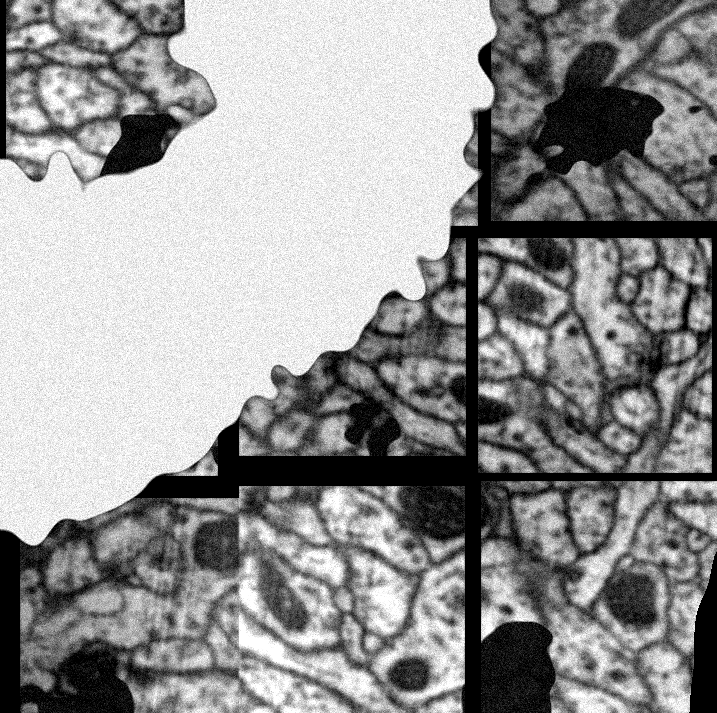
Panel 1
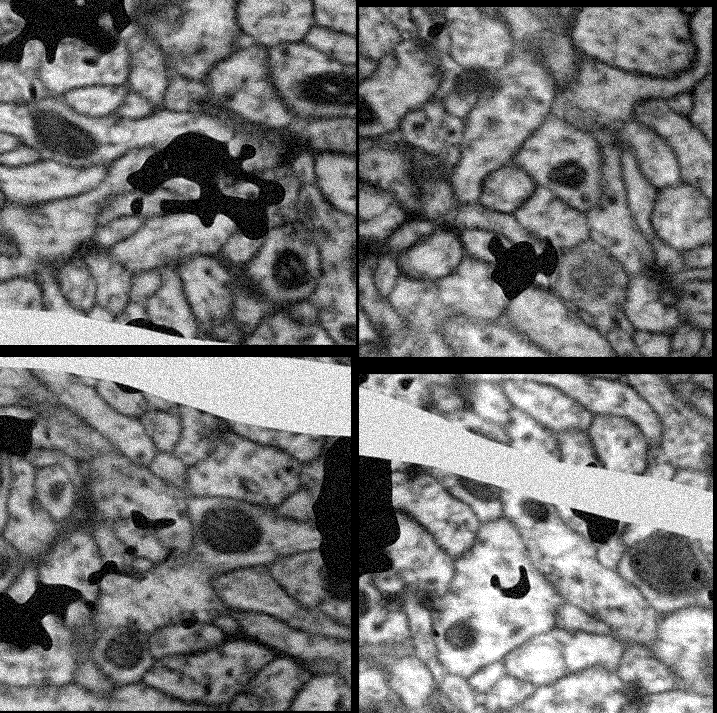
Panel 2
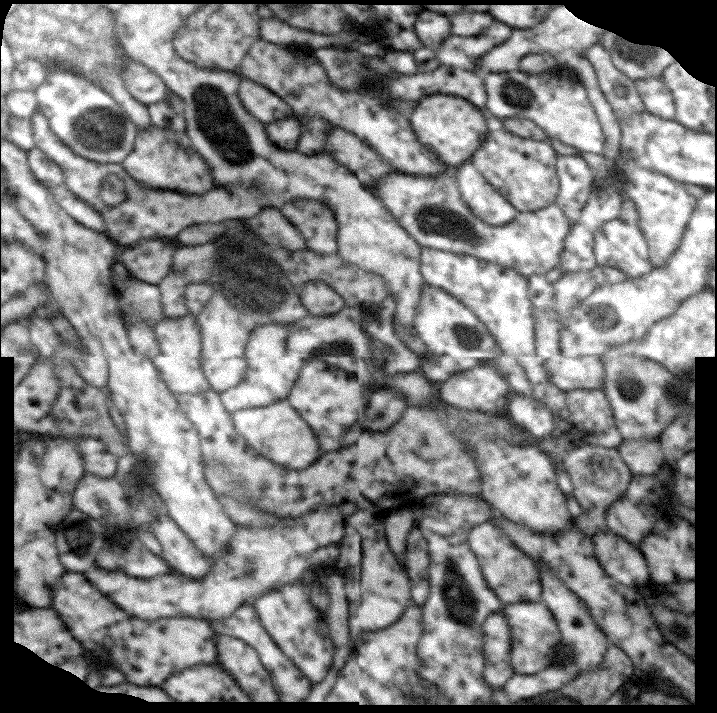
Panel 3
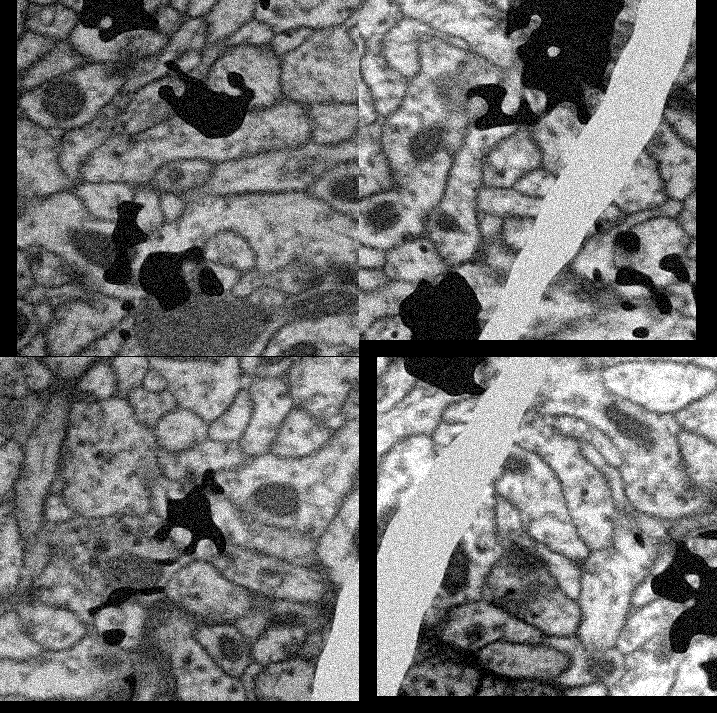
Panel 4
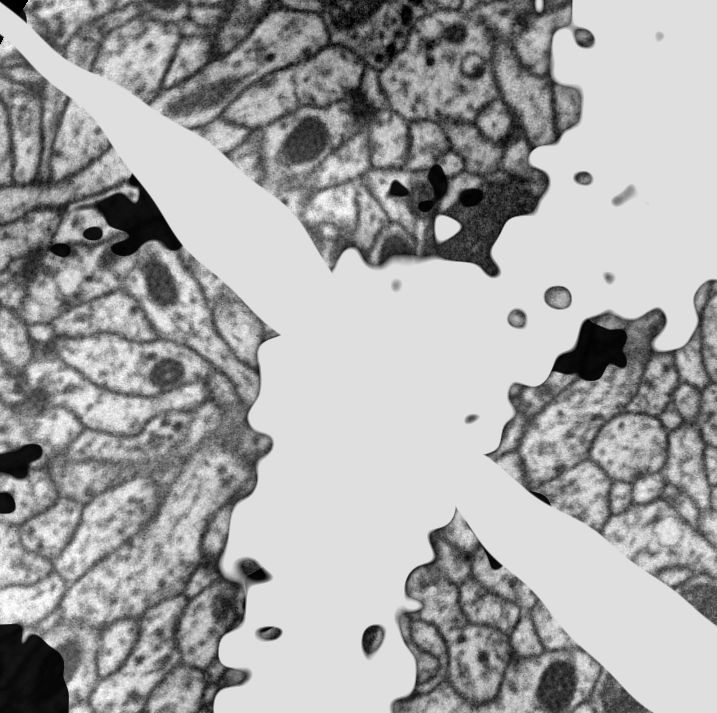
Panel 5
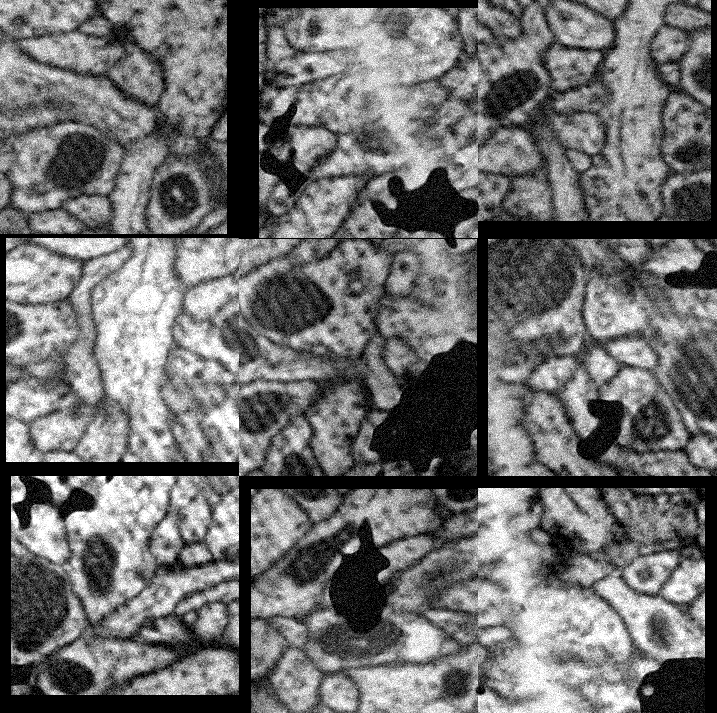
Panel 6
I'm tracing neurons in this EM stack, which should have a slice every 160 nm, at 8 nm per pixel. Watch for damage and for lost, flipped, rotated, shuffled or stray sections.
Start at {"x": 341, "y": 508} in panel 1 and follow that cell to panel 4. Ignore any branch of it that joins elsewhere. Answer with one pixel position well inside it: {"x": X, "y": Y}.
{"x": 588, "y": 493}

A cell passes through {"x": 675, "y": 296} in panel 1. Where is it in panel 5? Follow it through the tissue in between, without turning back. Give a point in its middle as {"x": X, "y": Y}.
{"x": 174, "y": 700}

